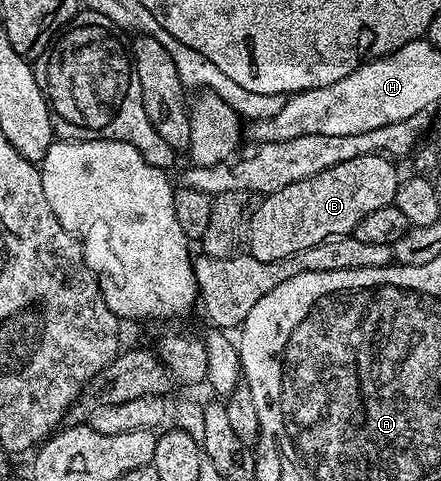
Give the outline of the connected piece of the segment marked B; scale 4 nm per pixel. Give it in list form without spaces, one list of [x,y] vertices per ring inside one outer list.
[[[382,154],[349,158],[349,162],[313,174],[313,178],[266,193],[253,214],[250,256],[261,262],[277,262],[301,250],[309,250],[309,246],[317,246],[317,242],[330,236],[354,233],[357,222],[361,222],[365,214],[394,204],[401,173],[391,164],[394,163]]]

